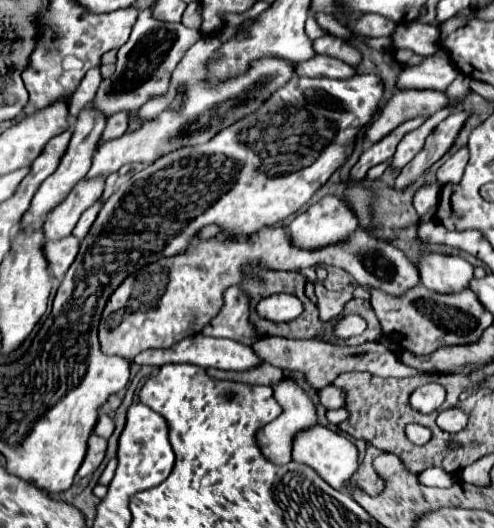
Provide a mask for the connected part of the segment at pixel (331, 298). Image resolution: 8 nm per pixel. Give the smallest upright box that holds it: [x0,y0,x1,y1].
[315,266,353,322]

